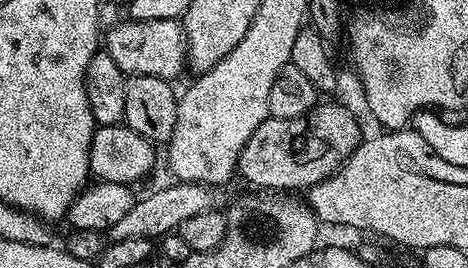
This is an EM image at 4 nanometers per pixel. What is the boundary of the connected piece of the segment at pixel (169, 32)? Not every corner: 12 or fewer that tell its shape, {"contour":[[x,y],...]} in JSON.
{"contour":[[124,19],[105,51],[132,77],[174,82],[187,39],[173,19]]}

